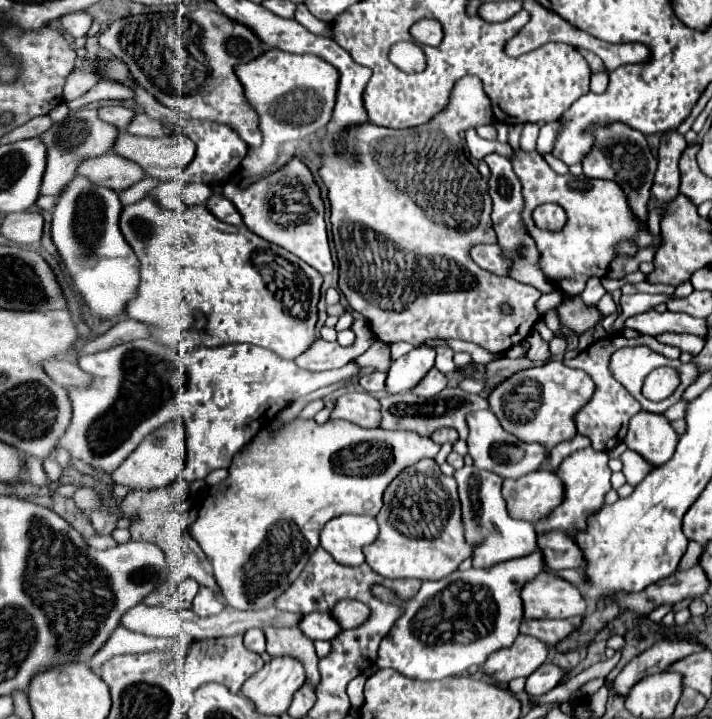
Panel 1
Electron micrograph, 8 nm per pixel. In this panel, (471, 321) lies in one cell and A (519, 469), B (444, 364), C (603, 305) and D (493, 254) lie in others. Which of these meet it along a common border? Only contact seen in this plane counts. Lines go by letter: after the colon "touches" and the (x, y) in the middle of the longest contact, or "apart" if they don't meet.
A: apart
B: touches (435, 339)
C: apart
D: touches (482, 267)

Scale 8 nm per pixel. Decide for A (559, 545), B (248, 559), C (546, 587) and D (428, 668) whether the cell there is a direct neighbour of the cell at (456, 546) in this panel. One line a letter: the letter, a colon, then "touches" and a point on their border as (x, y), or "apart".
A: apart
B: touches (395, 477)
C: apart
D: touches (441, 578)

